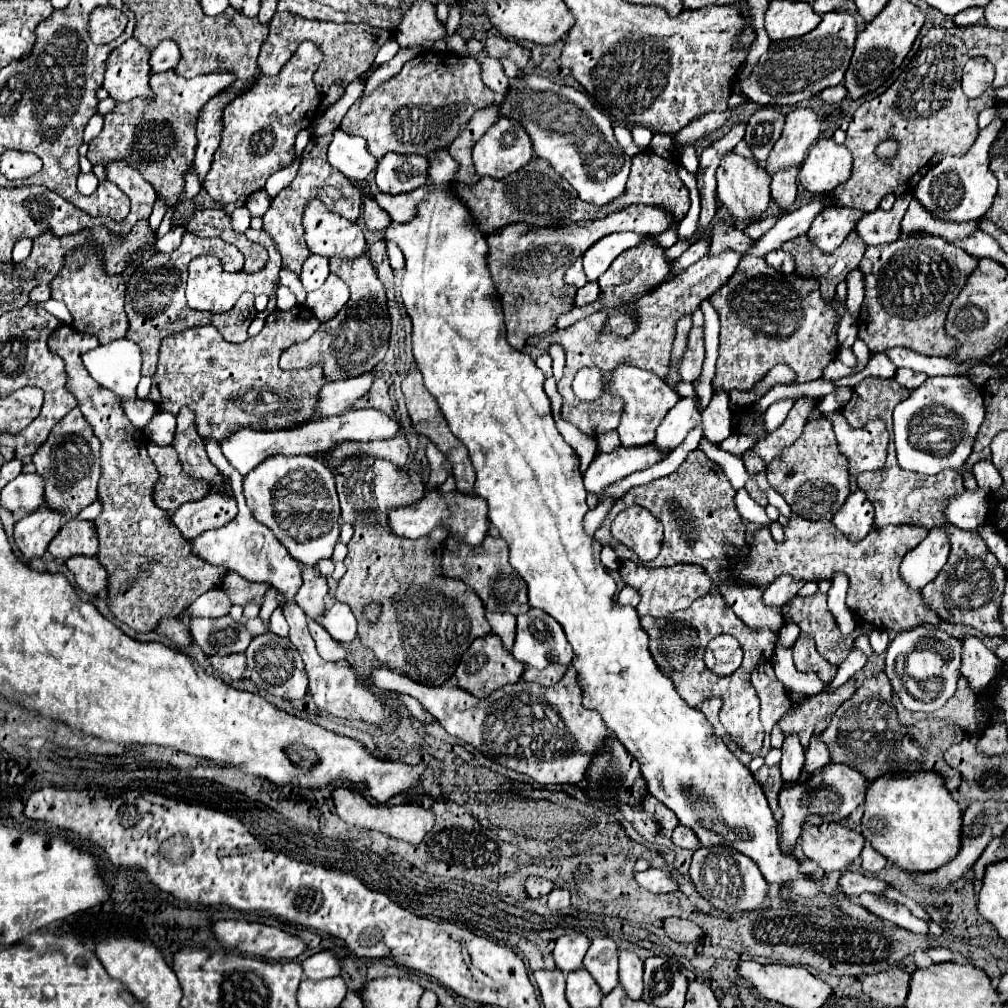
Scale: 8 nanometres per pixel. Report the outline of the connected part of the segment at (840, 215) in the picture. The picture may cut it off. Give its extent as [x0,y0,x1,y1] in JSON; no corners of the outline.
[807,207,865,253]

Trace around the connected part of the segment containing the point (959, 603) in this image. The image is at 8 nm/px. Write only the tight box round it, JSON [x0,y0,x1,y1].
[923,527,1005,637]

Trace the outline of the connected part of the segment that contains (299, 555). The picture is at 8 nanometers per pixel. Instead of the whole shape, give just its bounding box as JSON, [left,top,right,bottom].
[243,455,339,565]

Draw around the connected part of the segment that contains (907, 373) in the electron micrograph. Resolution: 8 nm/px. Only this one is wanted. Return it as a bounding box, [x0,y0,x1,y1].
[895,369,927,389]

